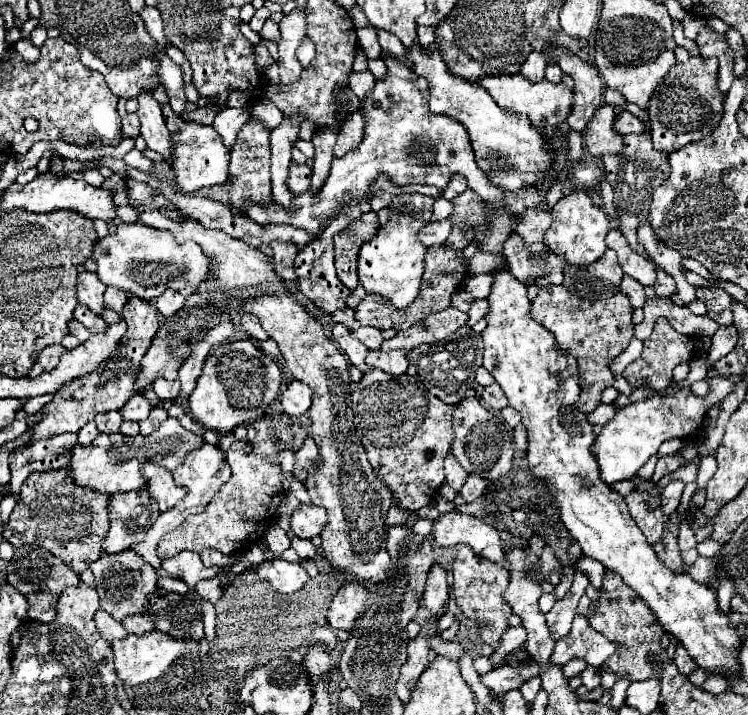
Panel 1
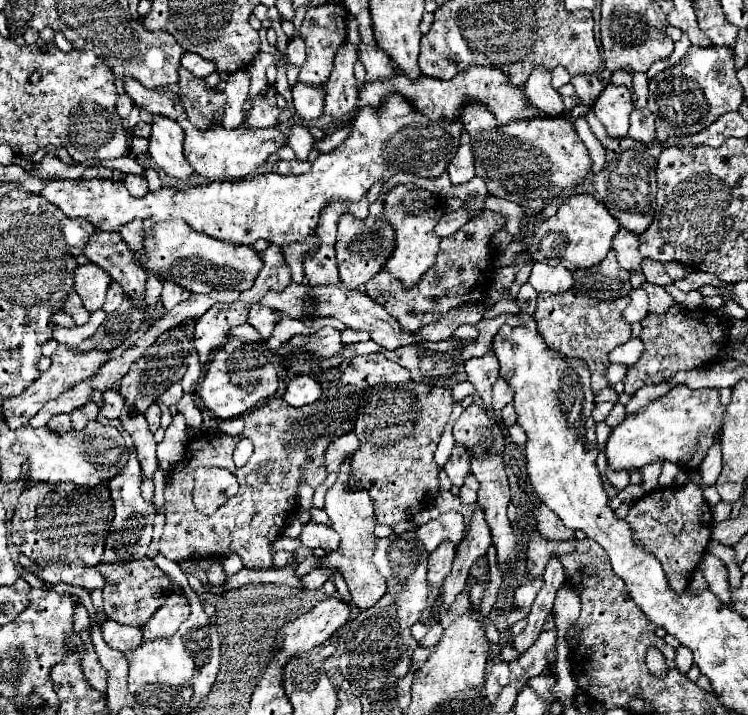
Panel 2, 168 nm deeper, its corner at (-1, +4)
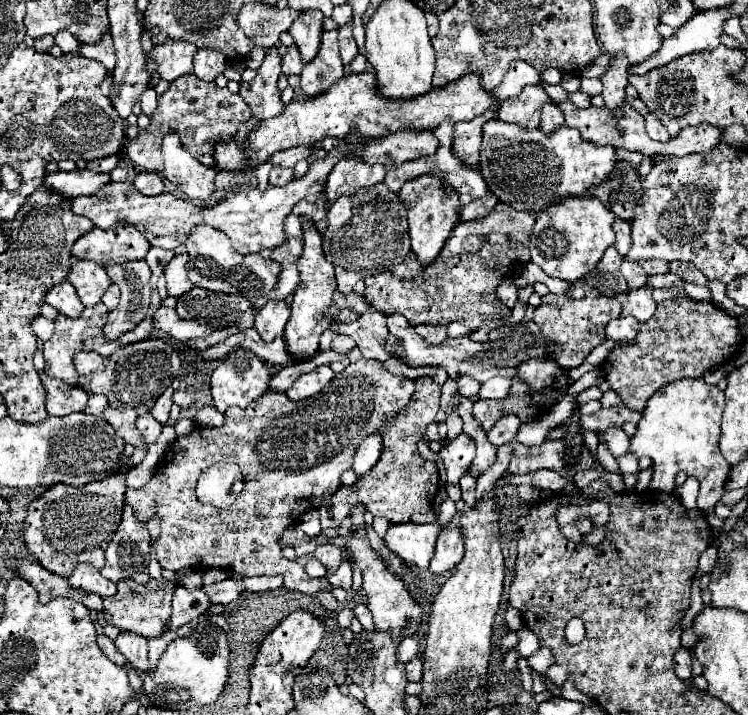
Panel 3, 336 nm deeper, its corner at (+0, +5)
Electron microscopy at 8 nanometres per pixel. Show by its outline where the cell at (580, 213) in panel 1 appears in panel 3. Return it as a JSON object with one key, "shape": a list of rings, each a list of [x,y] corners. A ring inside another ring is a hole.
{"shape":[[[575,196],[561,200],[559,204],[543,210],[535,220],[533,234],[529,238],[531,262],[537,264],[547,276],[561,278],[565,282],[583,278],[599,264],[603,252],[613,244],[613,220],[613,212],[609,212],[599,200],[593,200],[593,196]]]}

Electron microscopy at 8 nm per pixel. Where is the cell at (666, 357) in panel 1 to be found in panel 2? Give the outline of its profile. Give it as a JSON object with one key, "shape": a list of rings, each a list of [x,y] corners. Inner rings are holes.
{"shape":[[[676,305],[674,309],[670,309],[670,313],[646,315],[642,319],[640,339],[644,343],[644,353],[634,365],[628,367],[628,373],[624,377],[624,387],[628,395],[636,393],[644,385],[668,381],[682,369],[696,369],[708,365],[708,361],[712,357],[716,359],[720,349],[724,347],[726,333],[724,323],[718,321],[718,317],[714,317],[710,310],[705,308],[686,311]]]}

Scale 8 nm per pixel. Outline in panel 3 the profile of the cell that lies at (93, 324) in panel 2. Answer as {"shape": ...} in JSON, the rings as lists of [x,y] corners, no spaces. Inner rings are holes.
{"shape":[[[43,316],[33,318],[31,320],[31,328],[37,334],[37,338],[41,338],[41,340],[49,340],[49,336],[53,336],[53,322],[43,318]]]}

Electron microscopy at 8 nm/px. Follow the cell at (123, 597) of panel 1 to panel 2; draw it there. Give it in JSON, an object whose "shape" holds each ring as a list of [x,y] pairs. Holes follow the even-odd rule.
{"shape":[[[150,557],[124,561],[124,563],[100,563],[96,565],[96,569],[106,579],[106,585],[102,589],[104,611],[108,619],[114,619],[124,625],[134,625],[134,627],[144,625],[152,617],[152,613],[162,605],[162,601],[166,601],[166,597],[172,593],[172,589],[168,589],[168,581],[162,569]]]}

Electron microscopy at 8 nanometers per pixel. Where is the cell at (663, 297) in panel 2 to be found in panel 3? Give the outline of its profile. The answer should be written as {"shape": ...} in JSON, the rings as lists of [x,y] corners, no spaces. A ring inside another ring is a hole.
{"shape":[[[643,286],[639,290],[631,290],[625,298],[625,302],[621,304],[621,316],[633,316],[637,320],[649,320],[655,312],[655,304],[653,304],[653,296],[651,296],[651,288]]]}

